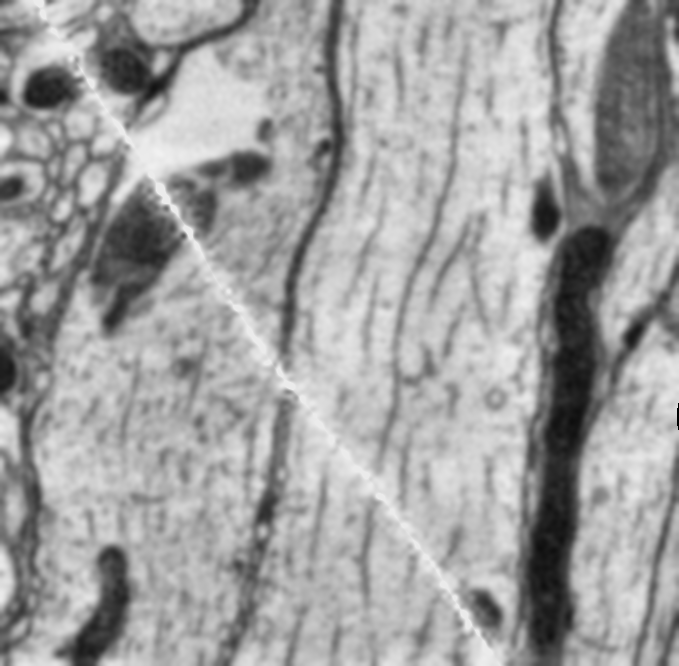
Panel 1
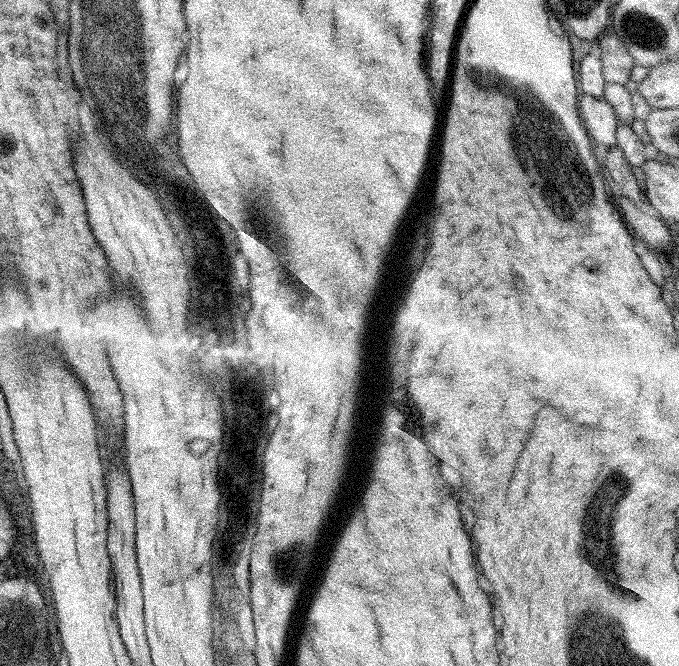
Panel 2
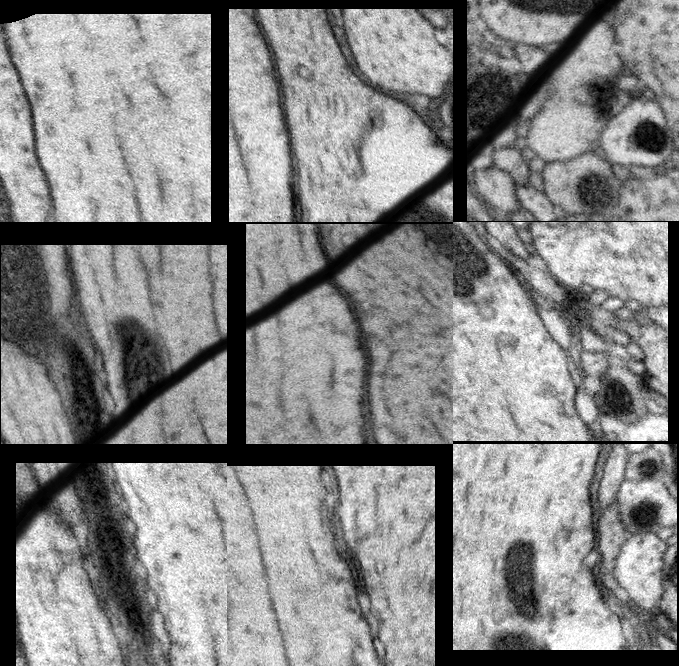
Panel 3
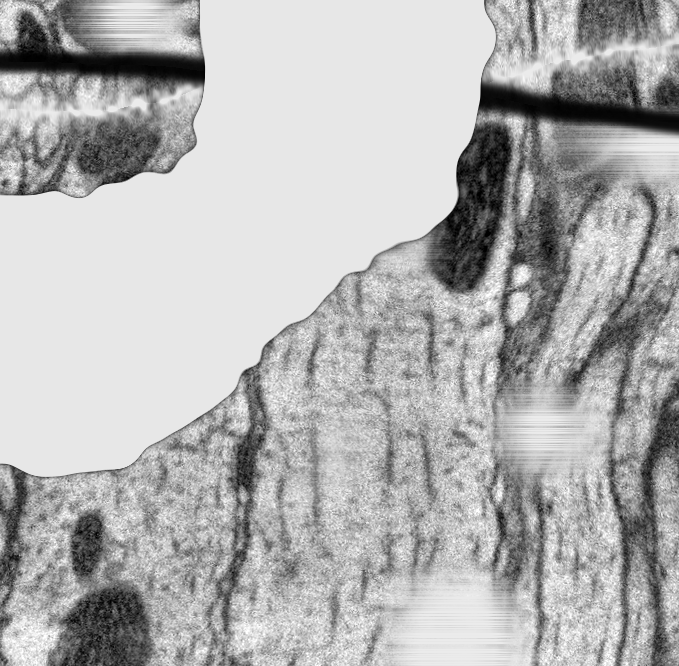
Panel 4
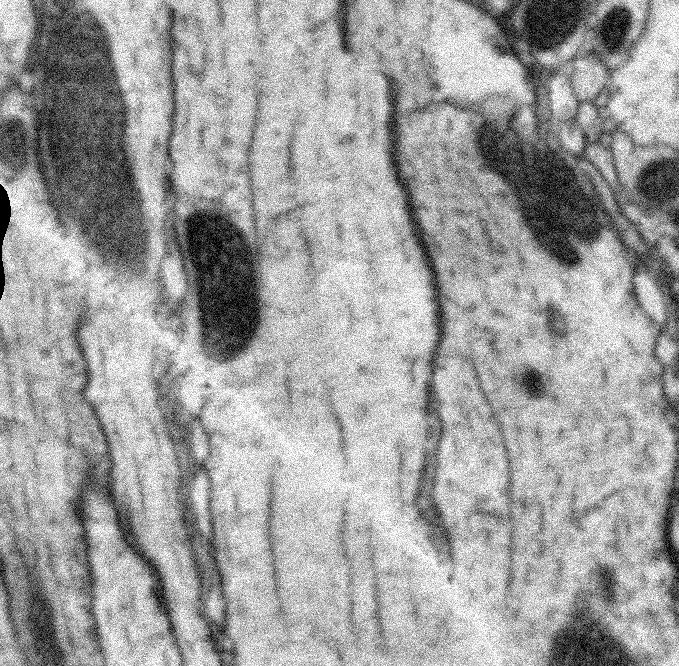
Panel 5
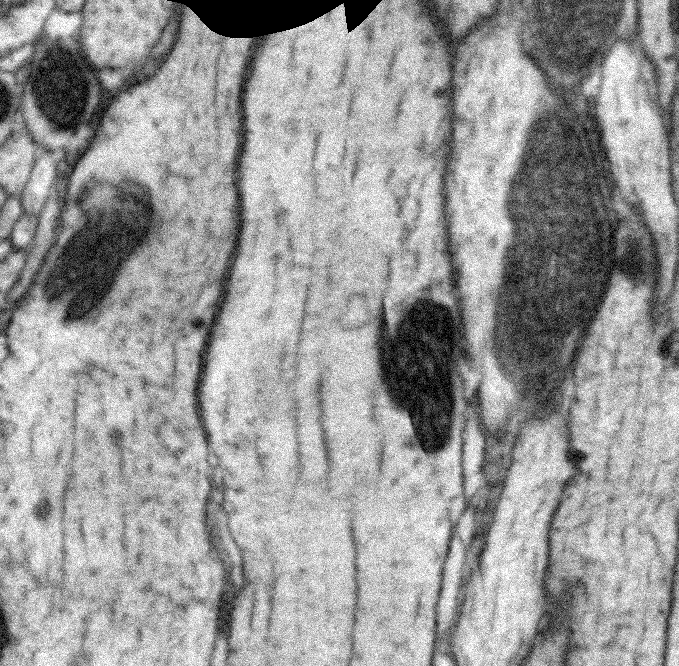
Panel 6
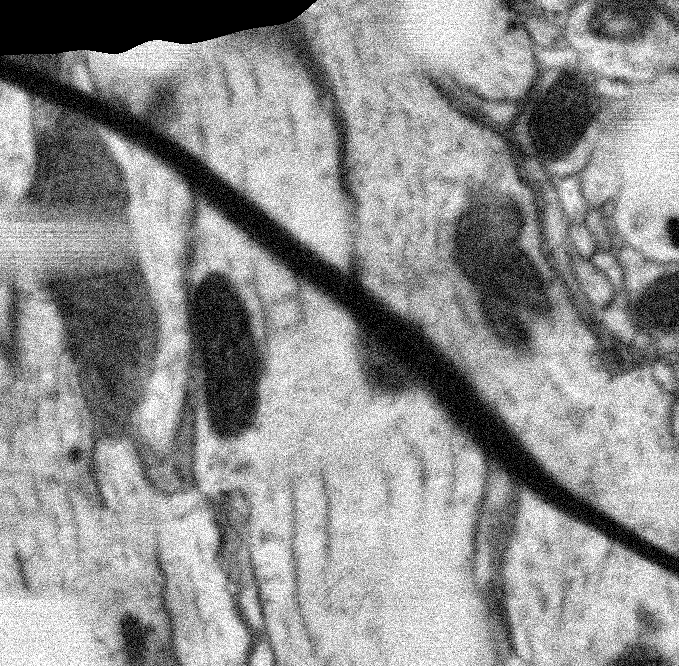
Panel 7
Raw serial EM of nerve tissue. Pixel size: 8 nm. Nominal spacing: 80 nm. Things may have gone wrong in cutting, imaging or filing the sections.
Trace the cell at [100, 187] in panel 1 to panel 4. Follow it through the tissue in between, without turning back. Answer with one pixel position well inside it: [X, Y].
[89, 91]

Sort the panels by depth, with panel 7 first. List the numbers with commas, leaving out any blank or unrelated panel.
7, 6, 5, 4, 3, 2, 1

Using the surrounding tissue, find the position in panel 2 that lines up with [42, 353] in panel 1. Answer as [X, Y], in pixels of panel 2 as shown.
[666, 289]

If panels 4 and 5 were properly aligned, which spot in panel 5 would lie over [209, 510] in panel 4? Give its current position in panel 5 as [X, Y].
[484, 568]

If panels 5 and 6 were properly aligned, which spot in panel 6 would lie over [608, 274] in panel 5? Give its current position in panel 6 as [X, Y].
[32, 336]

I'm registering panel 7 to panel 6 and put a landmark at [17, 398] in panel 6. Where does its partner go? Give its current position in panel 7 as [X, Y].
[653, 431]

